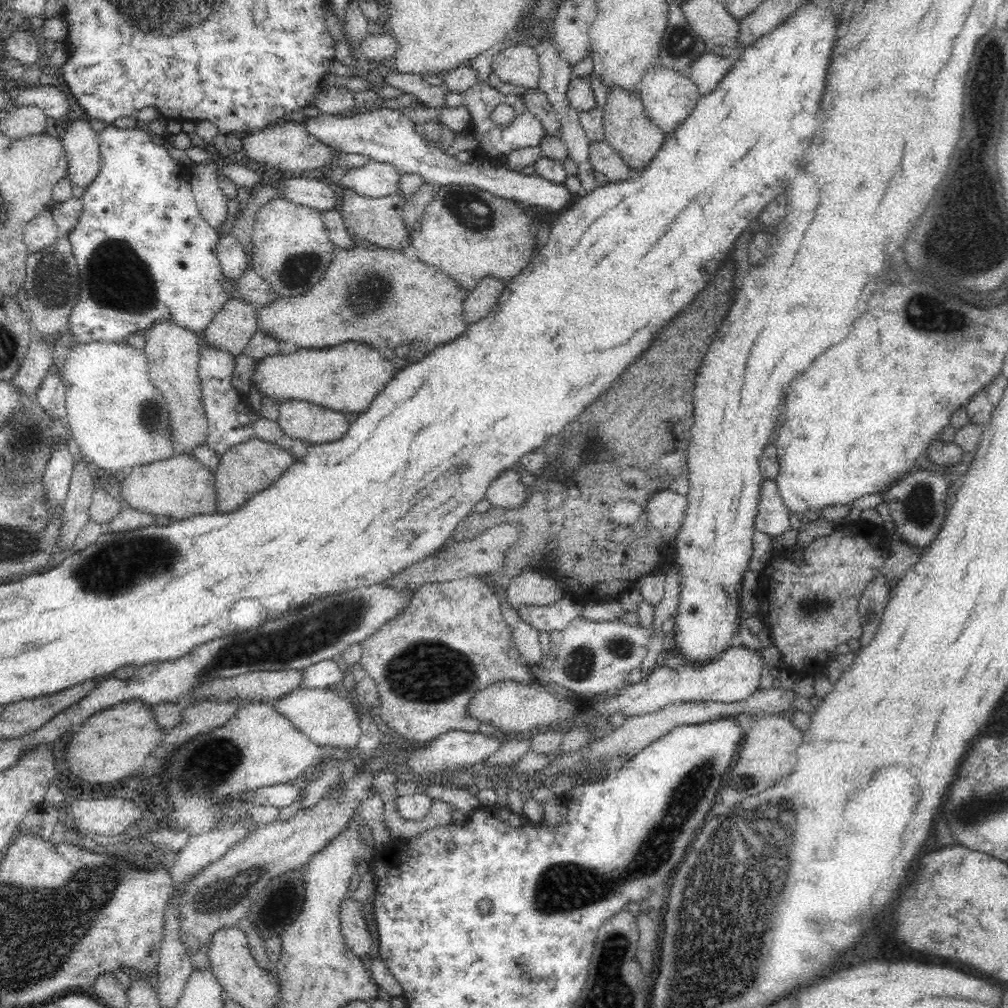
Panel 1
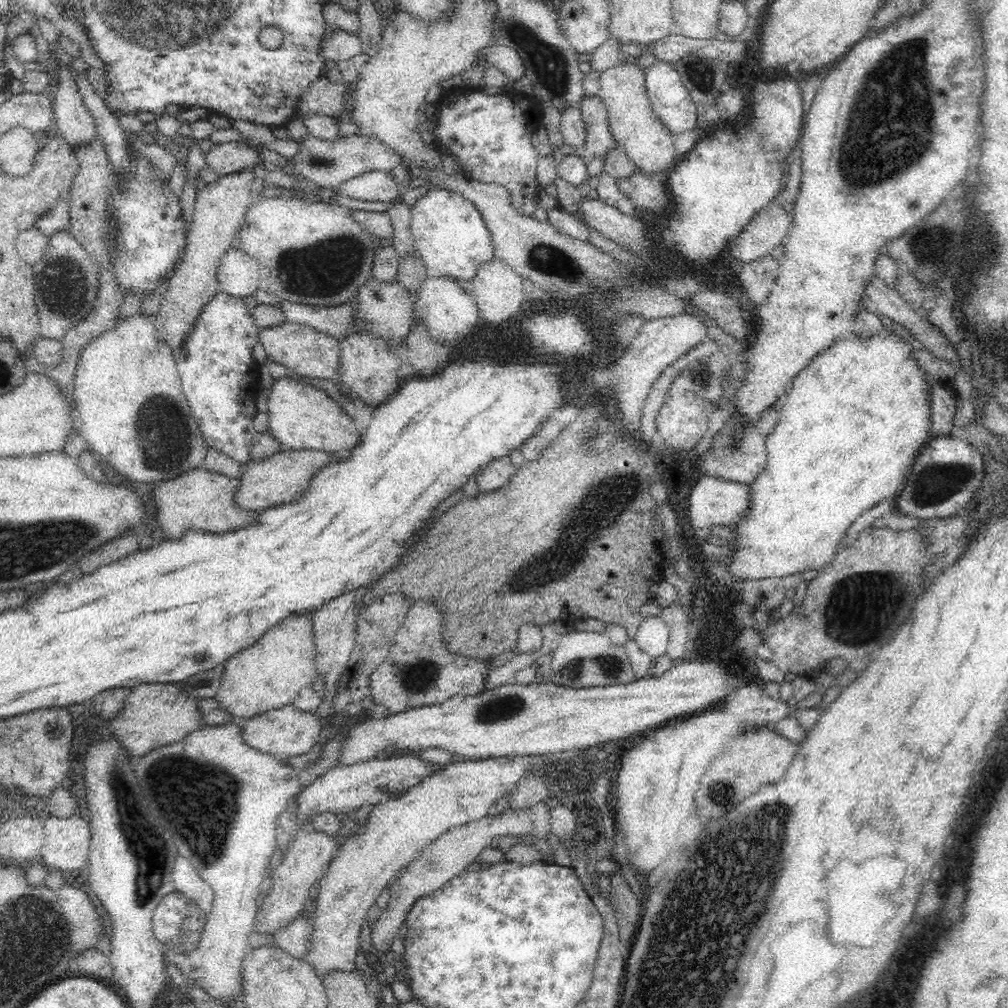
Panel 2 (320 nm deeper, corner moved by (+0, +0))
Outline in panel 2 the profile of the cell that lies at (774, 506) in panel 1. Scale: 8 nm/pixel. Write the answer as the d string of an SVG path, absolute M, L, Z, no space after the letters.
M703 476L692 486L686 497L688 503L688 525L694 531L710 526L730 526L736 523L749 509L750 488L748 485L738 482L725 482L712 476Z

